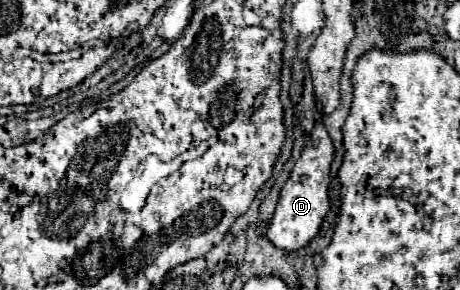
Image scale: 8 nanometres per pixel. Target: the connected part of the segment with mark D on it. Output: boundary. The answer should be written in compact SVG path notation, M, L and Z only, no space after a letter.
M322 120L314 124L310 140L306 142L300 158L296 160L290 178L280 190L280 198L274 210L274 216L268 226L268 240L282 250L300 250L306 246L320 230L320 224L328 212L328 178L330 178L330 164L334 158L334 146L326 132Z

